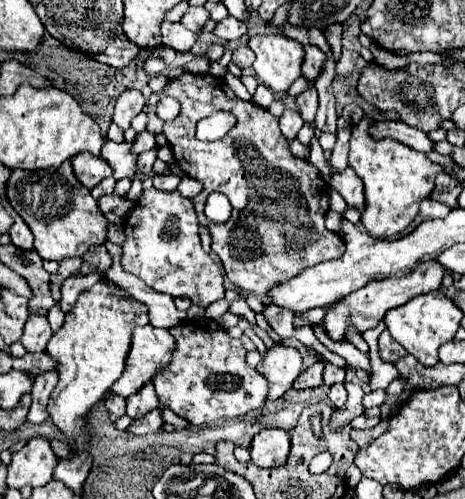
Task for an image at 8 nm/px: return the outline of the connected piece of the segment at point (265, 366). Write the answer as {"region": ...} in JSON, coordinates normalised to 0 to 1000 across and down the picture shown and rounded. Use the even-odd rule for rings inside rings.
{"region":[[[591,687],[570,703],[566,719],[553,731],[553,743],[574,756],[587,784],[578,784],[578,800],[600,800],[647,747],[652,719],[639,695]]]}

